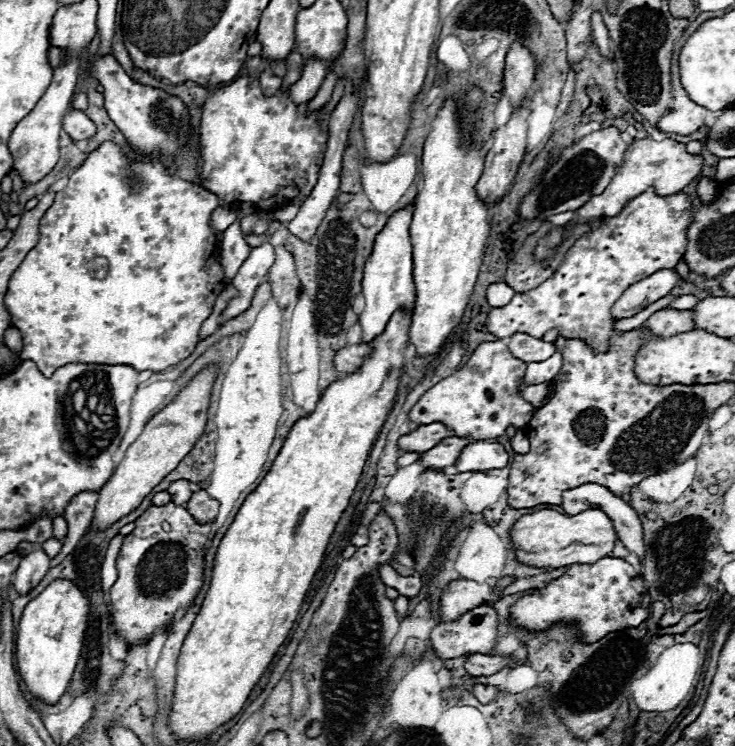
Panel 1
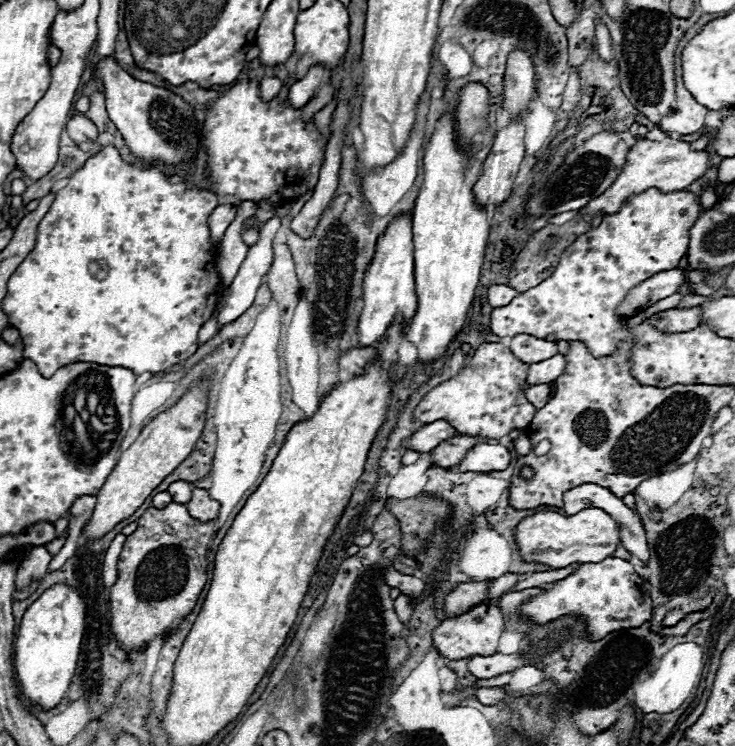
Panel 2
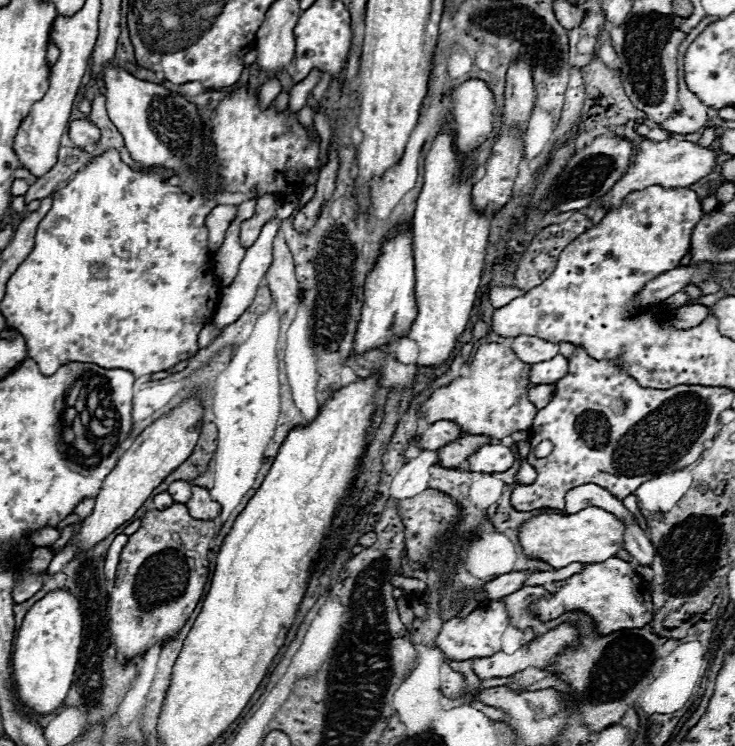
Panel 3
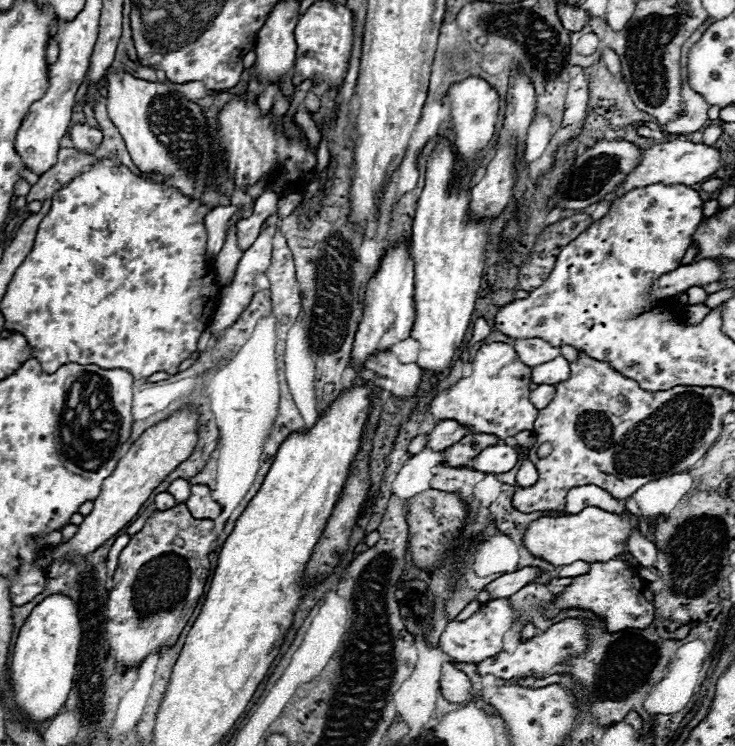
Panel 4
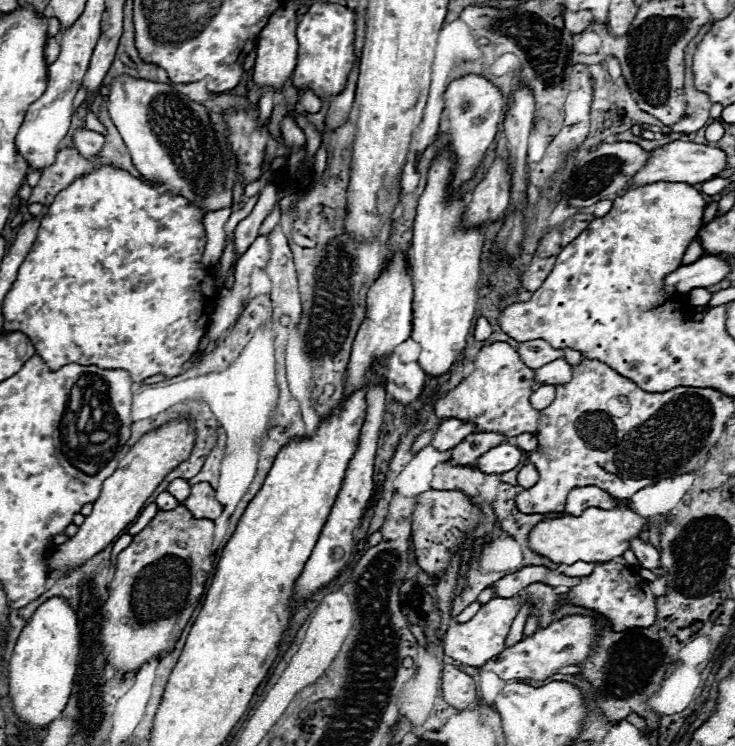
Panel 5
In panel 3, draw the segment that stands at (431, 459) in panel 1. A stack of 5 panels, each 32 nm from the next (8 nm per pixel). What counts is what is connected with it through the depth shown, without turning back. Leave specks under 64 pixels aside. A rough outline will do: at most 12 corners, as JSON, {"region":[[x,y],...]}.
{"region":[[464,434],[438,448],[438,464],[458,468],[488,436]]}

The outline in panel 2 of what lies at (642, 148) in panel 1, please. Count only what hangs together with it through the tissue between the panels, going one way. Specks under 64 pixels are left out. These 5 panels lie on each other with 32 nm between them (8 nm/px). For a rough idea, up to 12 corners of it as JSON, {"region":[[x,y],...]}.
{"region":[[642,138],[604,194],[580,216],[614,214],[656,186],[684,190],[702,178],[708,152],[674,138]]}

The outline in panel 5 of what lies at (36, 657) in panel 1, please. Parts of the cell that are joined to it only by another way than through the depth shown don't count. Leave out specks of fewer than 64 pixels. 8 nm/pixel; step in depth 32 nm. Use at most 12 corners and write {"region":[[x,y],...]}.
{"region":[[48,598],[8,662],[22,724],[62,714],[80,630],[70,602]]}

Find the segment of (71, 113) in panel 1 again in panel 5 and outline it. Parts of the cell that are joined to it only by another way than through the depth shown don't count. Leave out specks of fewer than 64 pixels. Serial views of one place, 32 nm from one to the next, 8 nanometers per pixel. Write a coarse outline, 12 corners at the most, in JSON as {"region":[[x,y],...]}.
{"region":[[76,128],[74,148],[86,158],[102,150],[104,136],[88,128]]}

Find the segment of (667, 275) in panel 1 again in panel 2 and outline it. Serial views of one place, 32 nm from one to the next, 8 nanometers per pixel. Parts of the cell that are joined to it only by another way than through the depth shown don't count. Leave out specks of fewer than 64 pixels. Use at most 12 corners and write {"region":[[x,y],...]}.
{"region":[[678,268],[640,282],[618,304],[630,318],[674,294],[688,278]]}

